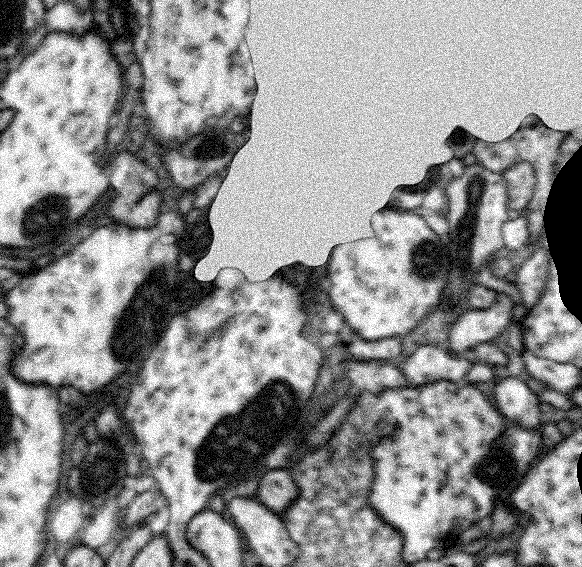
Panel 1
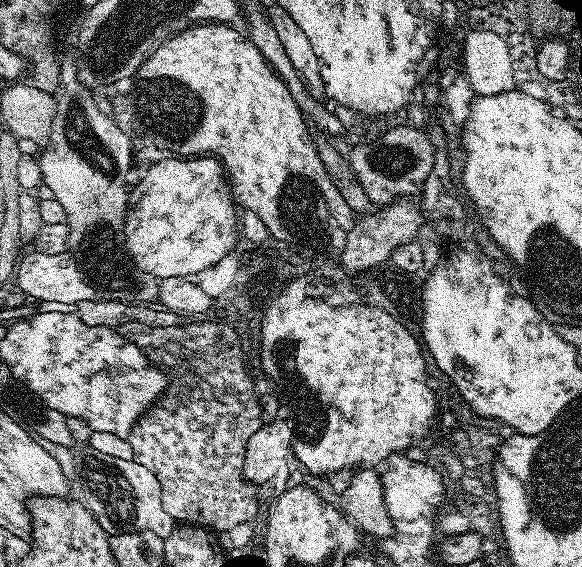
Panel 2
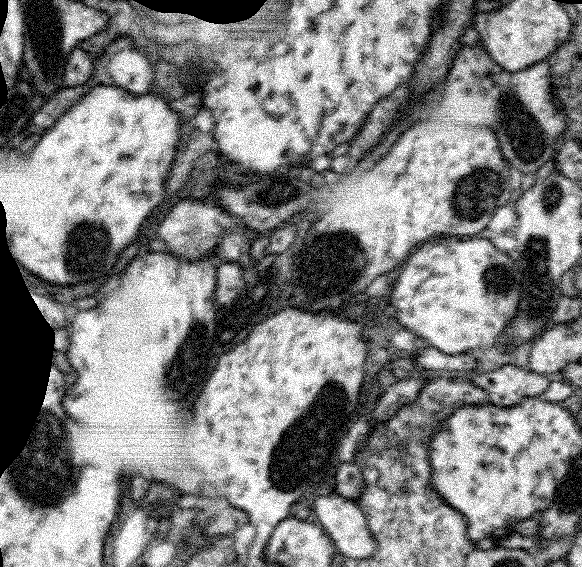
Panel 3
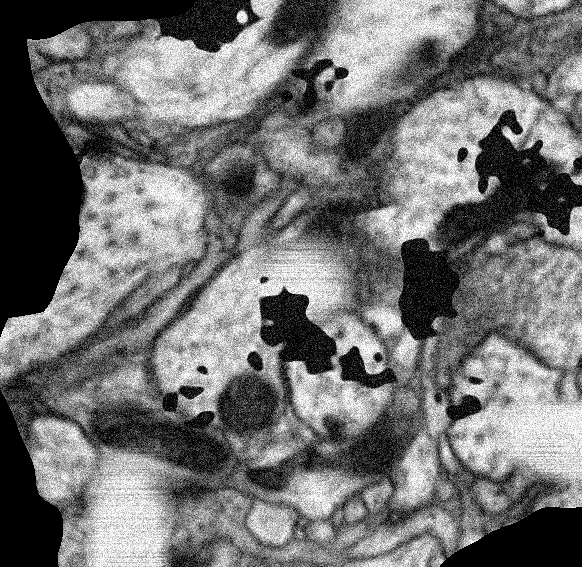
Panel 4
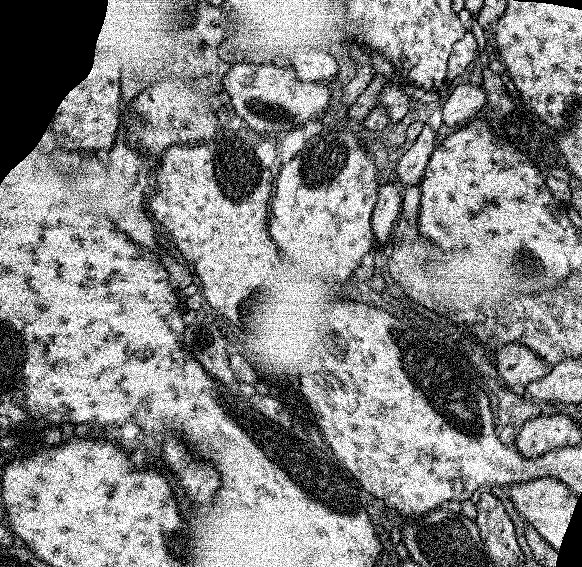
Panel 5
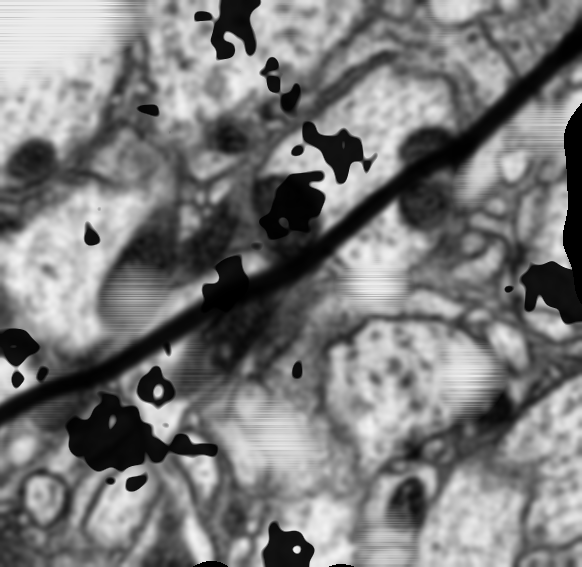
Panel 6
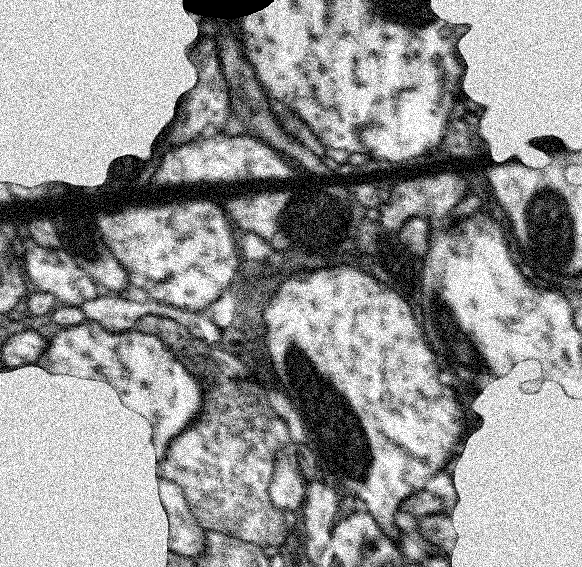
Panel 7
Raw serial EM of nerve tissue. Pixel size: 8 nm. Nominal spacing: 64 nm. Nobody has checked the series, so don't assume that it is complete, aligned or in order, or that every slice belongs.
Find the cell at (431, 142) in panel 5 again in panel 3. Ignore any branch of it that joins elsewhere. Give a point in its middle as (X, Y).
(507, 386)

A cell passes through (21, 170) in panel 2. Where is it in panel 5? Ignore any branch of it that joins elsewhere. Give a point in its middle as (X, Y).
(316, 66)

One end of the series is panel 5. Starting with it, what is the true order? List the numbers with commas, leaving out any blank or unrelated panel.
5, 6, 1, 3, 7, 4, 2

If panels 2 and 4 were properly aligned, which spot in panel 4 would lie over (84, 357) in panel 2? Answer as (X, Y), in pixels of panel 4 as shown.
(488, 405)

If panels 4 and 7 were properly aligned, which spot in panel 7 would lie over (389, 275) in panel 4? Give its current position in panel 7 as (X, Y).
(265, 305)

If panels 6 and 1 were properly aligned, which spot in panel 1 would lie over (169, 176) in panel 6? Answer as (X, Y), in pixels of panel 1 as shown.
(156, 189)

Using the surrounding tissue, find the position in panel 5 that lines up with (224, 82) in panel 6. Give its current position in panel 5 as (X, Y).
(142, 343)

